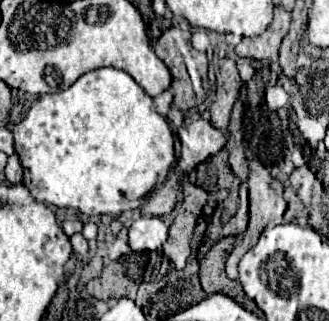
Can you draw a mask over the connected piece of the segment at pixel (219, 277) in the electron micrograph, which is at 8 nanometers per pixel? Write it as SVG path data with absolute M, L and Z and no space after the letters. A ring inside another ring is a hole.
M228 236L216 242L210 252L200 260L200 284L206 294L222 292L230 298L234 298L238 304L244 300L244 290L238 280L230 280L224 272L224 262L228 258L228 252L232 252L236 238Z

